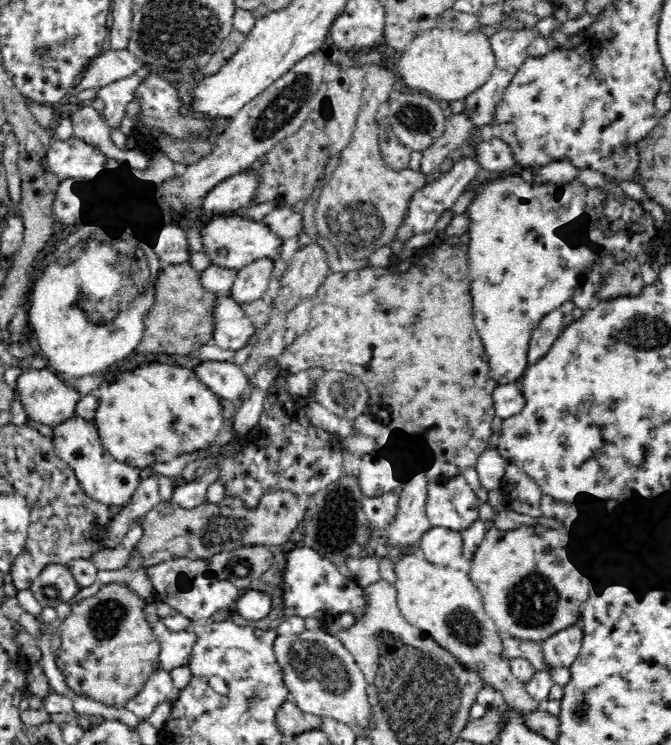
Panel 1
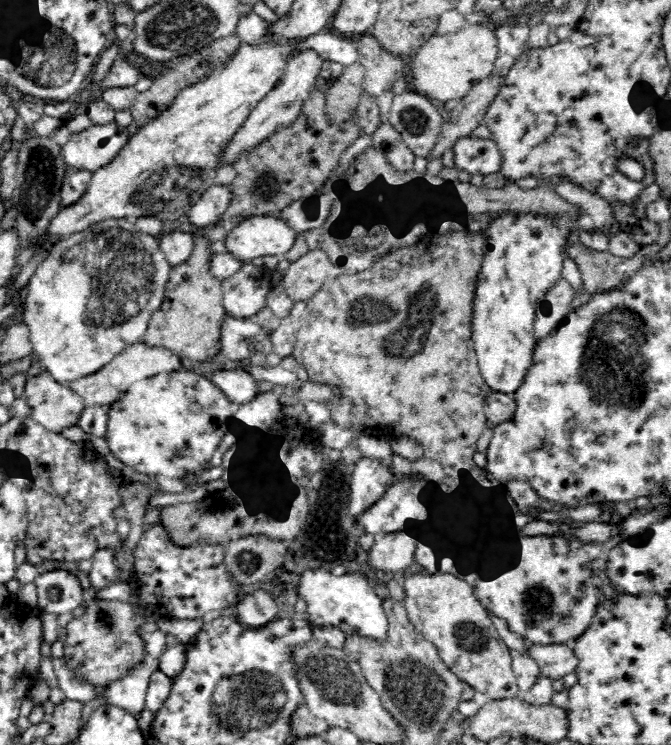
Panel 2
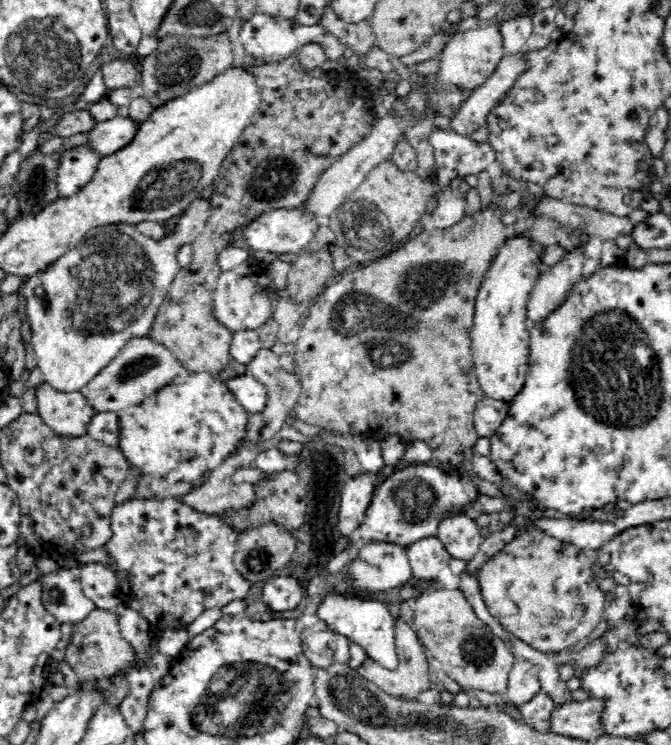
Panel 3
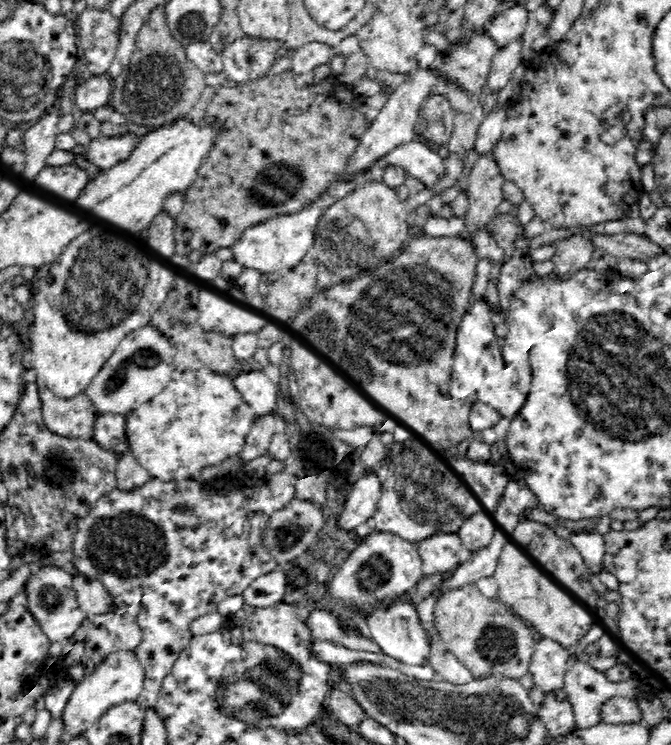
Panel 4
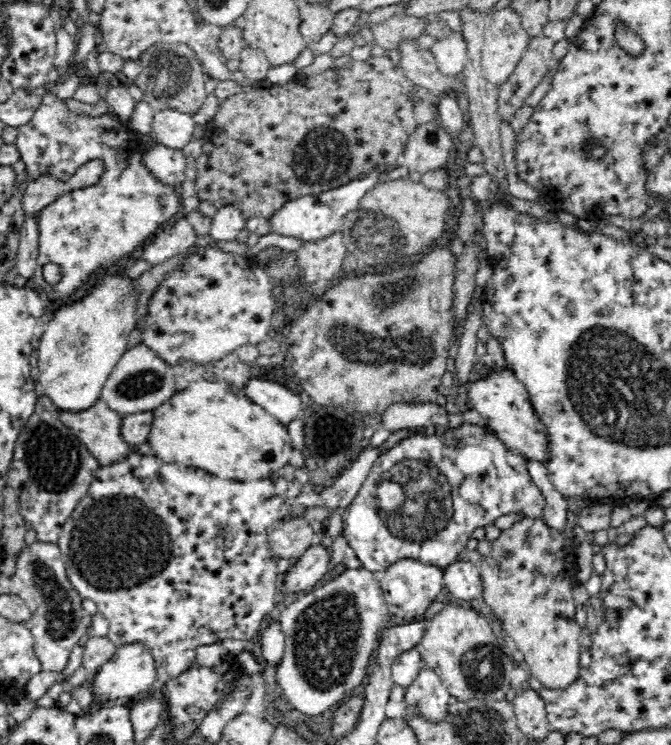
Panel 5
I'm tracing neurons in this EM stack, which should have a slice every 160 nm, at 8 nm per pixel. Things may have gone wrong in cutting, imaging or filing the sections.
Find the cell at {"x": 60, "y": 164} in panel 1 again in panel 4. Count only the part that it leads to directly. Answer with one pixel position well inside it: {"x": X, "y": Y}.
{"x": 104, "y": 152}

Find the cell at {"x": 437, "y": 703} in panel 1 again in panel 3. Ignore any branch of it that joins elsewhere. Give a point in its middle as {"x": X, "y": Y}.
{"x": 412, "y": 677}

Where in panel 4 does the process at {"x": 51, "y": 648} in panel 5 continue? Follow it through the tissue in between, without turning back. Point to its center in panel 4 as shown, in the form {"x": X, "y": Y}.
{"x": 50, "y": 596}

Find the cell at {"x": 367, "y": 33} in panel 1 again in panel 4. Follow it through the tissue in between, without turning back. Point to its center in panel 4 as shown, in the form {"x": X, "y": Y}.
{"x": 332, "y": 4}

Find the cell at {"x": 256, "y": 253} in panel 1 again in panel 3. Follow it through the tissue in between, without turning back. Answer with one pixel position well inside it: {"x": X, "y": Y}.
{"x": 282, "y": 231}

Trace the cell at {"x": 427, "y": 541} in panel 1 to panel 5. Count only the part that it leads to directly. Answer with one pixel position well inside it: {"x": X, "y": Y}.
{"x": 410, "y": 587}

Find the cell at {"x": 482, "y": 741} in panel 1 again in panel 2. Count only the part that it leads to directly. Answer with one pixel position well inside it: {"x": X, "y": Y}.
{"x": 501, "y": 718}

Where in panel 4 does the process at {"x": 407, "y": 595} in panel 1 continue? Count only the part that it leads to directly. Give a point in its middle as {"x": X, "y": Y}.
{"x": 486, "y": 636}

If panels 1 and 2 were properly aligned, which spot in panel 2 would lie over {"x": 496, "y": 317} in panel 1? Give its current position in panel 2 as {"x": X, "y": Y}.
{"x": 496, "y": 317}

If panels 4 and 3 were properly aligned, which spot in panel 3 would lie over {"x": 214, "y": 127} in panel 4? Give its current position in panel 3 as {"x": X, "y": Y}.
{"x": 233, "y": 109}

